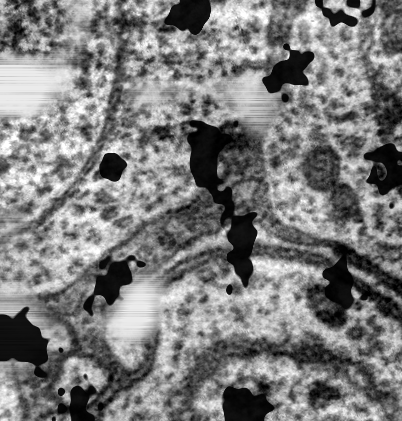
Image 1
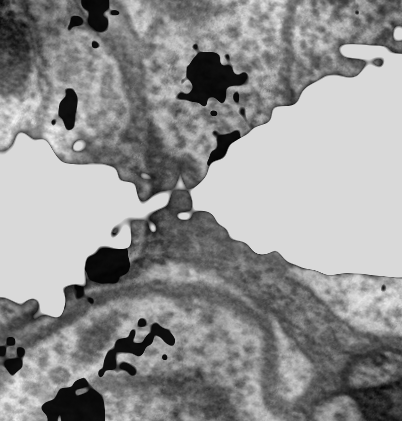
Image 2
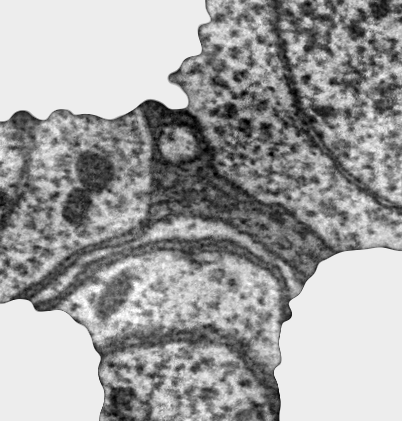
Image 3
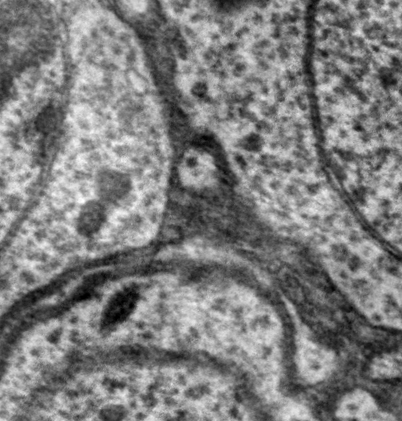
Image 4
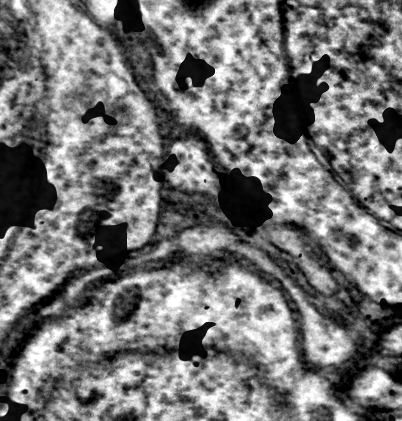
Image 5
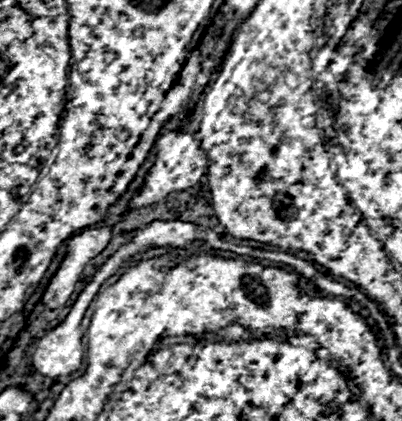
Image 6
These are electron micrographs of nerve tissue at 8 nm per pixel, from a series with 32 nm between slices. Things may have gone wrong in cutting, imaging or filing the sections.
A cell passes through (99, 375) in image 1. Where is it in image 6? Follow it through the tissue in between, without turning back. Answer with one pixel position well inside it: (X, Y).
(5, 410)

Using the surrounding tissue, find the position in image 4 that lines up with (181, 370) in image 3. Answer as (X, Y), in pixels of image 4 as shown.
(174, 395)

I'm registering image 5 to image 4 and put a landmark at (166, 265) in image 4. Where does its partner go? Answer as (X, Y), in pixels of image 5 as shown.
(165, 263)

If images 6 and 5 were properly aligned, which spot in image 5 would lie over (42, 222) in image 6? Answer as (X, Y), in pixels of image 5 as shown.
(330, 211)

